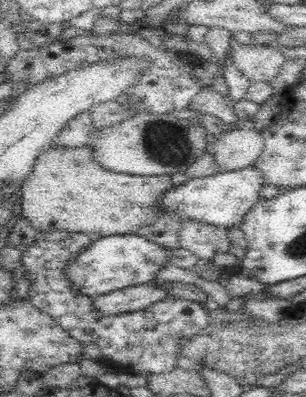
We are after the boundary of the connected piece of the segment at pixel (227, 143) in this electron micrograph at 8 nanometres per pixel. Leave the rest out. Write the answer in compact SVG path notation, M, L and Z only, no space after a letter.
M236 126L232 130L219 134L220 138L213 148L215 160L219 165L217 167L218 172L234 171L243 167L254 166L266 143L261 130L251 126Z

